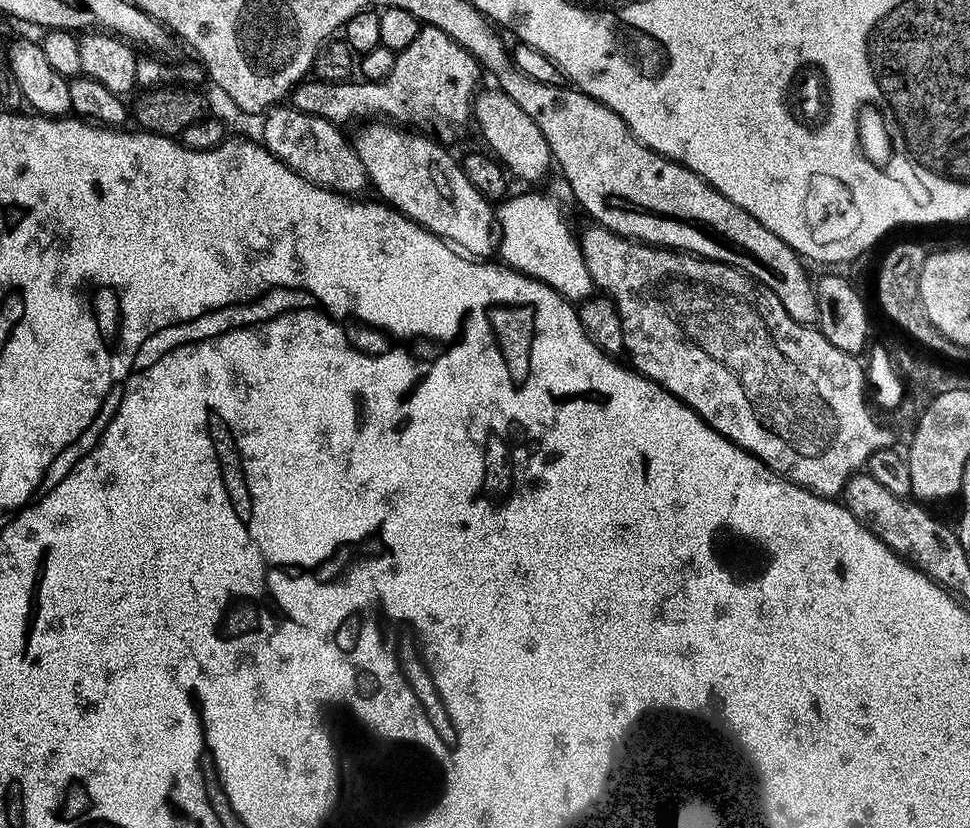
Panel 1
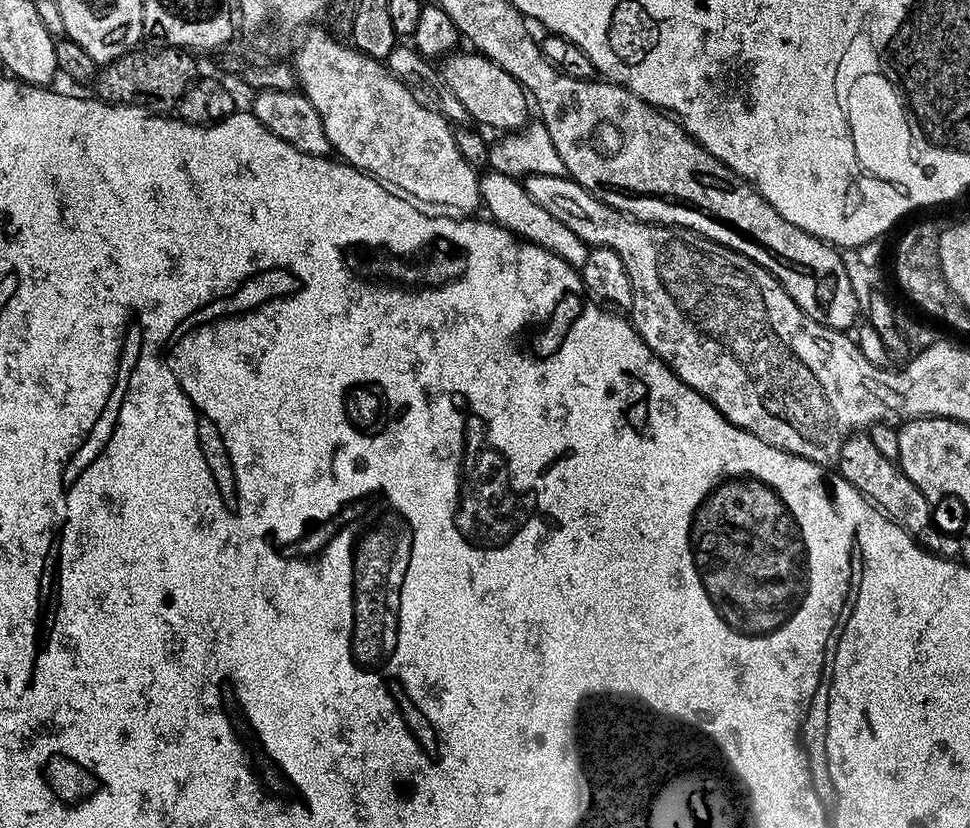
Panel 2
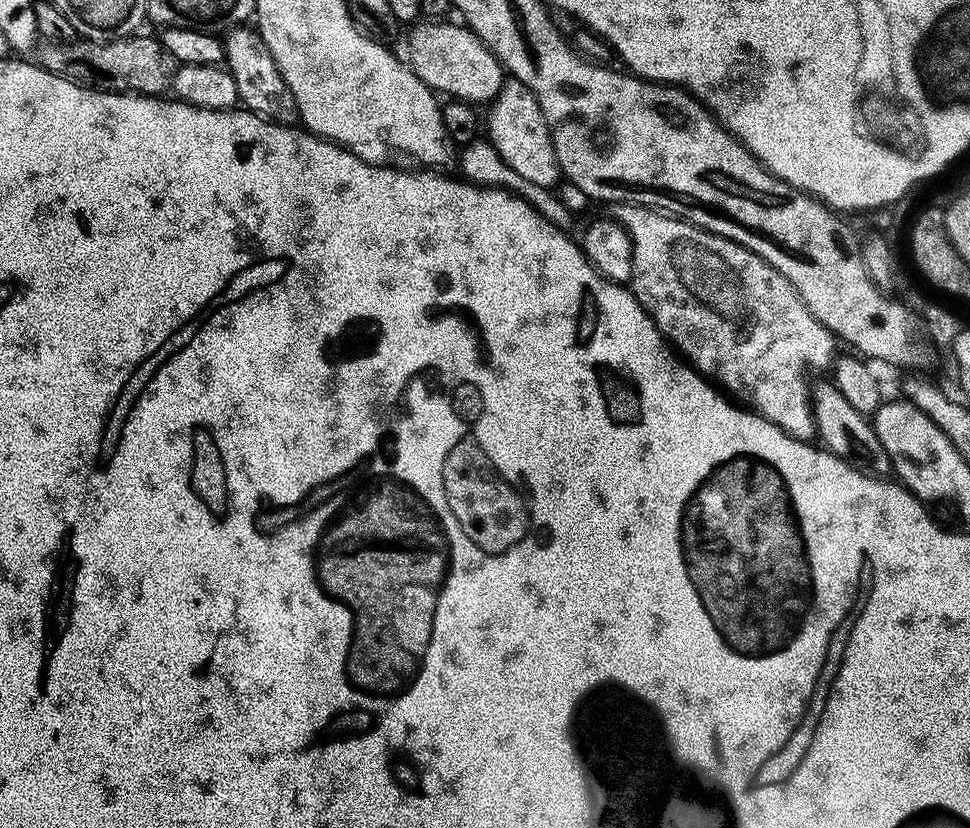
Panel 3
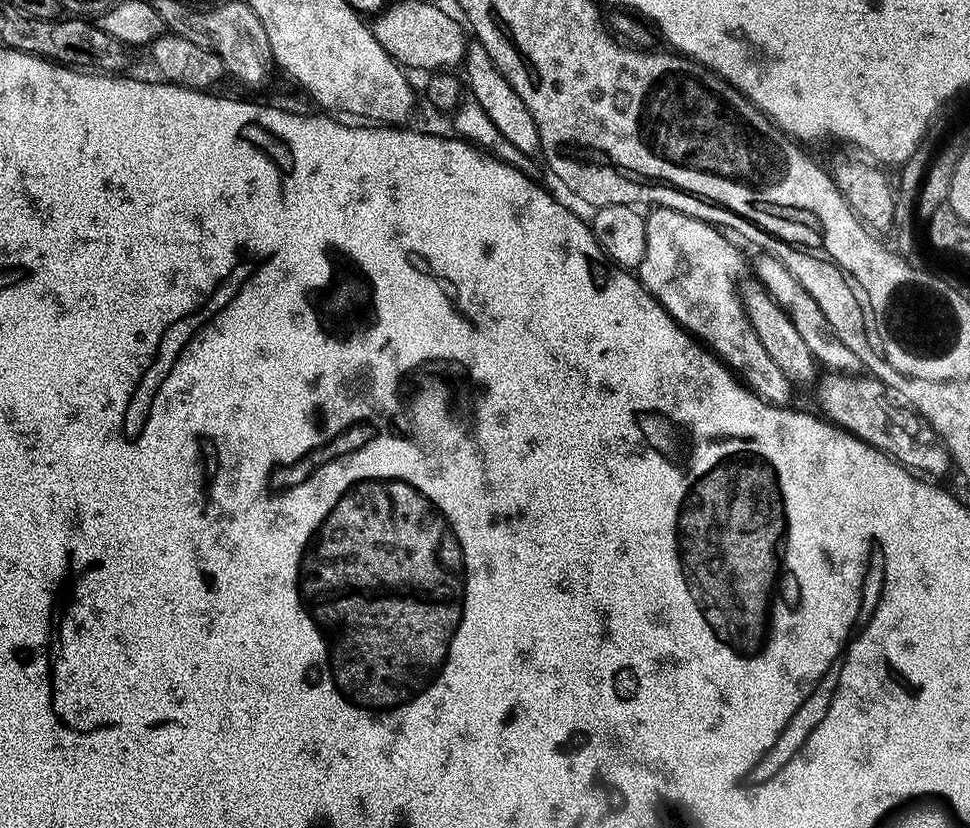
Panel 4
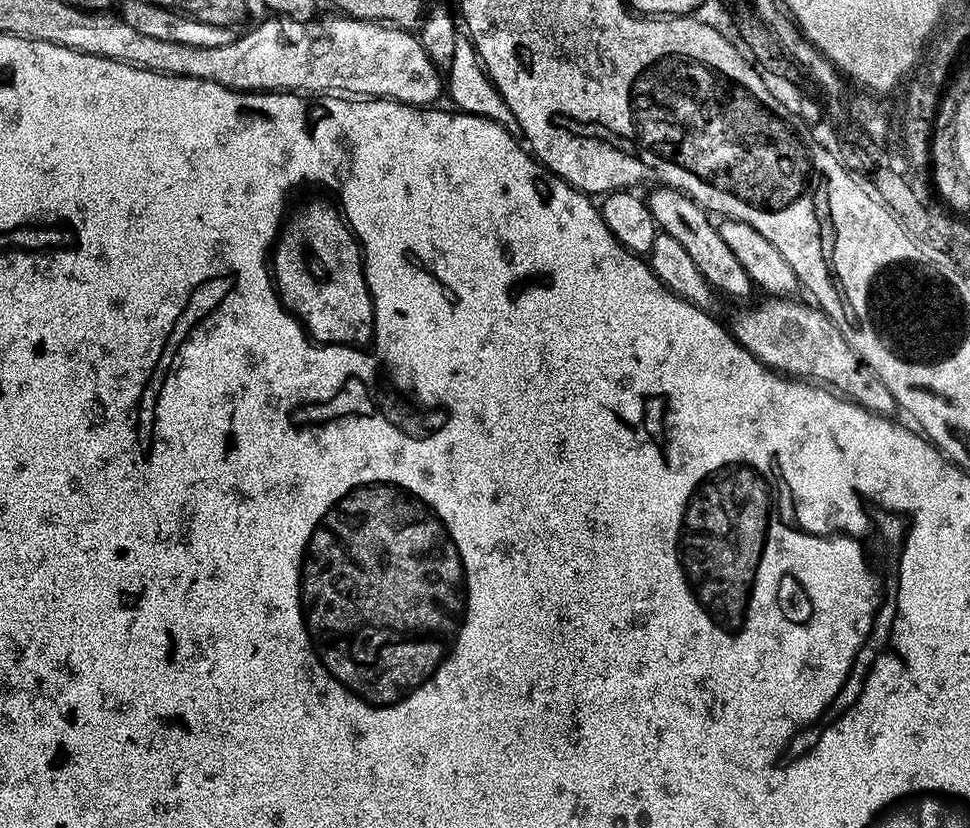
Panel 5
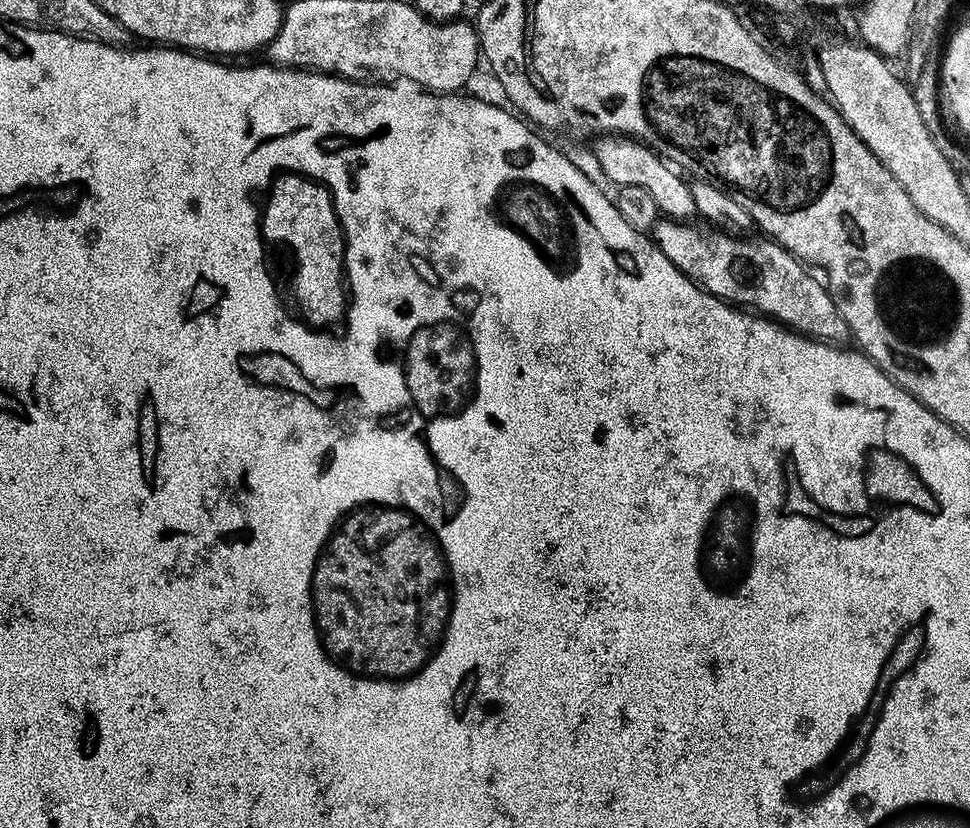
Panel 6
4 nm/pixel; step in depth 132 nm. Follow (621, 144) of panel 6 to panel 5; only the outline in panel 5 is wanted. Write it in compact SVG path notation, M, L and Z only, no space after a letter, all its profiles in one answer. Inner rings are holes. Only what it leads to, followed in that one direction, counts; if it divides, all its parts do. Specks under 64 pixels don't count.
M656 186L651 191L652 193L646 196L646 203L652 209L659 231L665 236L674 238L684 247L686 254L694 258L694 266L698 266L700 273L717 293L748 296L754 292L752 279L748 277L746 270L742 270L738 258L734 258L734 253L726 247L726 242L722 242L719 227L705 209L694 203L685 192L679 192L677 188Z

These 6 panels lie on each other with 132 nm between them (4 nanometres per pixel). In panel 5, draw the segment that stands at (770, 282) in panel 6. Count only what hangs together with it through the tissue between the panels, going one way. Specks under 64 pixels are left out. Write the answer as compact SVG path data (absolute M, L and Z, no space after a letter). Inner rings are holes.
M769 295L766 300L760 300L757 304L752 304L749 308L740 308L736 312L736 317L733 318L730 331L735 336L736 341L740 343L746 350L750 350L750 354L754 358L758 358L764 363L767 368L773 372L781 373L789 378L803 378L809 382L819 382L821 385L827 386L832 389L833 392L849 399L853 400L855 404L861 404L866 410L877 414L892 414L892 411L897 411L898 405L895 398L890 394L890 390L886 390L886 386L882 382L882 378L878 378L878 374L874 374L874 370L870 370L870 366L865 360L862 360L855 350L850 346L850 342L846 342L846 338L842 334L842 330L838 330L838 326L831 320L829 316L815 303L807 302L803 304L802 301L796 300L792 296L775 296Z

